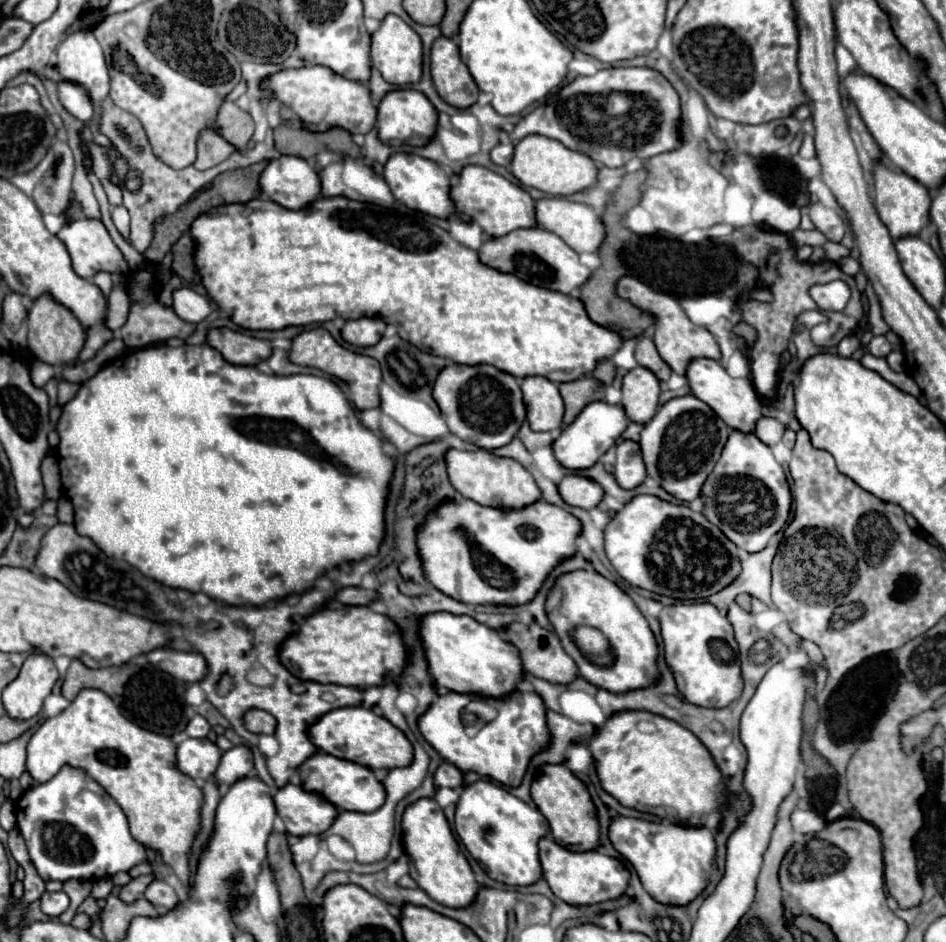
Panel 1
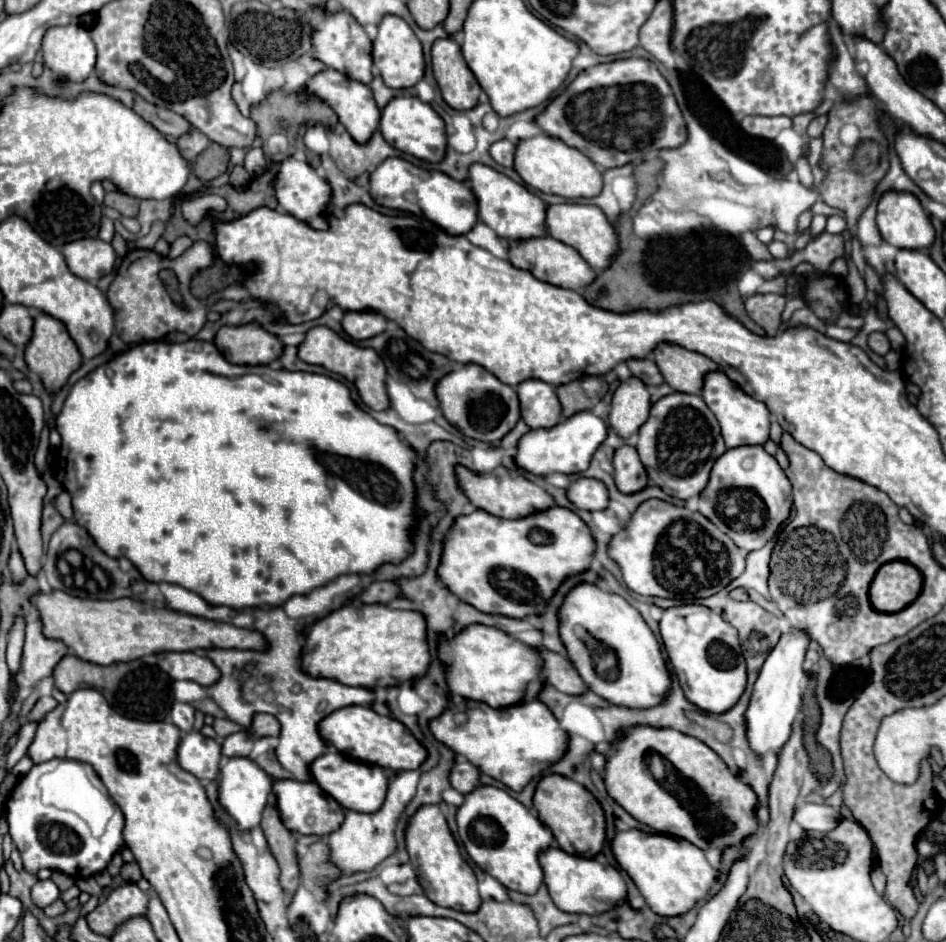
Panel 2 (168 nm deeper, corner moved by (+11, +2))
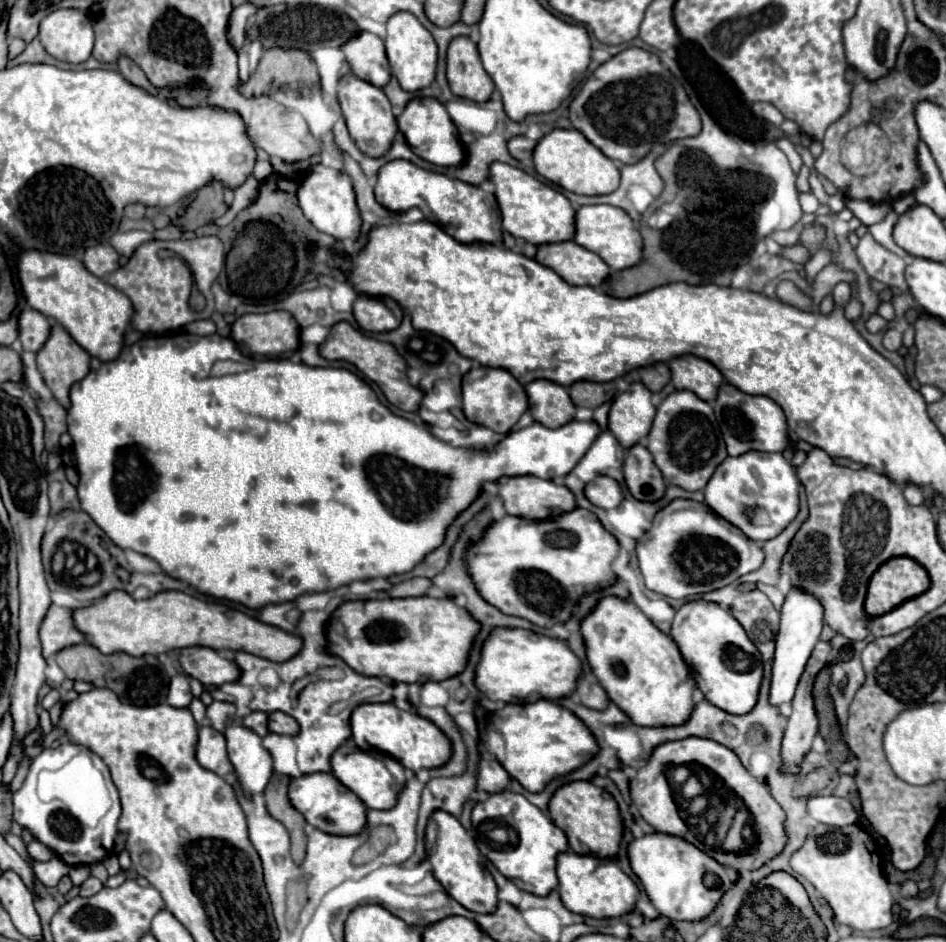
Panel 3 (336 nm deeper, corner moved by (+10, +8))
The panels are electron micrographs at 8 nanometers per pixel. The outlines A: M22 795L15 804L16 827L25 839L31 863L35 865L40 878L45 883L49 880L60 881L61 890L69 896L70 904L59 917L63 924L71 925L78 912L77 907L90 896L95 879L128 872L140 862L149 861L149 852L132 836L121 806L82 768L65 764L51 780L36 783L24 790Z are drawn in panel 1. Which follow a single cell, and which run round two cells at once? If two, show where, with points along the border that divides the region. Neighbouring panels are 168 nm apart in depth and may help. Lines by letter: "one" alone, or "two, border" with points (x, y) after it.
A: two, border (92, 881), (89, 879), (67, 879), (62, 883)

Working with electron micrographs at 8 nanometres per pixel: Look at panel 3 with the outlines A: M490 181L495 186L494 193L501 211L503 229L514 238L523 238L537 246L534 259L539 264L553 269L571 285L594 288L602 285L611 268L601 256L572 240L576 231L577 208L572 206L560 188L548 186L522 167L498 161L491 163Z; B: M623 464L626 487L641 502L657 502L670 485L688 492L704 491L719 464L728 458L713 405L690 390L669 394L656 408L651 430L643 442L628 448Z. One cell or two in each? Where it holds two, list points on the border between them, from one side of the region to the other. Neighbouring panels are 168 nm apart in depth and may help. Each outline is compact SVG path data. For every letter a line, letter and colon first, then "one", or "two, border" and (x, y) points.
A: two, border (571, 240), (567, 239), (537, 246)
B: two, border (643, 442), (651, 454), (655, 465), (660, 470), (663, 479), (669, 485)

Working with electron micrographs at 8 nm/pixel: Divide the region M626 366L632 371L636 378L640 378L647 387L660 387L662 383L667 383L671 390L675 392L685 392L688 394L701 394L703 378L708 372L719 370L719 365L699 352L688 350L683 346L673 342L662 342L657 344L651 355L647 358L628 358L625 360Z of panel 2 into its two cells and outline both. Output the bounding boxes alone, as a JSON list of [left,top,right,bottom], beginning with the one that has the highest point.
[[650,342,719,395],[625,356,665,387]]

